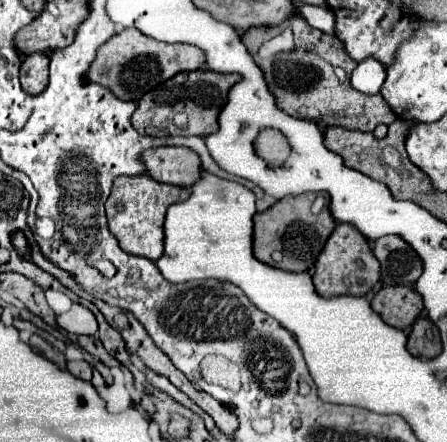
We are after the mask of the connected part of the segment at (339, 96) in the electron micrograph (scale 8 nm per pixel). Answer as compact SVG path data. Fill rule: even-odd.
M294 16L292 20L288 20L276 28L262 28L262 26L252 28L242 36L242 42L250 50L250 54L256 56L260 46L266 40L278 36L286 26L292 26L292 30L294 30L296 50L300 54L302 54L302 50L308 50L308 52L306 52L306 56L298 56L296 60L284 58L284 64L258 64L266 76L270 92L276 96L278 108L282 108L286 114L290 114L294 118L304 118L304 120L308 118L308 120L316 122L320 128L342 126L348 130L374 132L374 128L378 124L382 124L382 122L390 124L396 120L396 114L390 110L390 106L386 104L386 100L380 94L378 96L362 94L350 86L350 78L346 78L344 84L338 80L338 76L334 74L334 66L342 66L346 70L346 74L350 76L350 72L356 68L356 62L352 62L354 58L350 58L346 54L342 42L338 38L322 34L320 30L314 30L310 24L304 22L302 16Z

